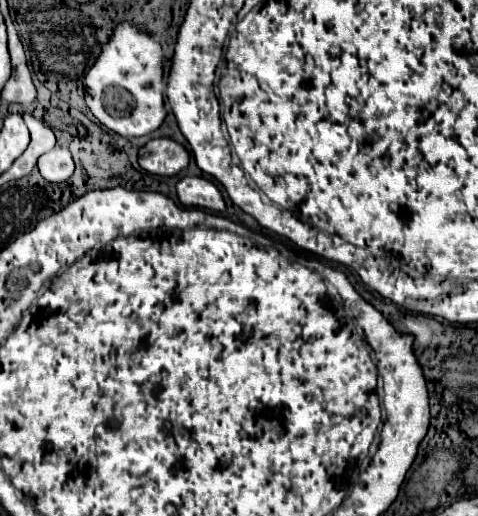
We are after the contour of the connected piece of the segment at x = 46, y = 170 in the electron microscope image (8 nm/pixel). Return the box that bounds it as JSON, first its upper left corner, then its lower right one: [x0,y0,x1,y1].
[38,147,74,183]

